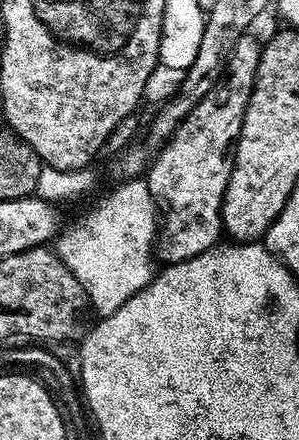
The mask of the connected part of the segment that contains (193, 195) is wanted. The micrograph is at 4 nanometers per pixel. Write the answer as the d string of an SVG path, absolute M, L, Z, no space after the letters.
M247 32L240 36L240 40L236 40L221 80L214 85L212 92L208 92L208 96L204 96L204 100L200 100L200 104L196 104L196 108L192 108L192 112L188 112L186 119L178 125L170 141L162 147L148 167L144 181L161 215L156 239L156 258L159 263L192 260L192 256L200 256L200 252L208 252L219 245L223 237L222 201L234 167L232 151L242 131L244 112L250 103L252 88L256 84L256 68L260 68L262 55L263 43L257 42L252 35L253 33Z

